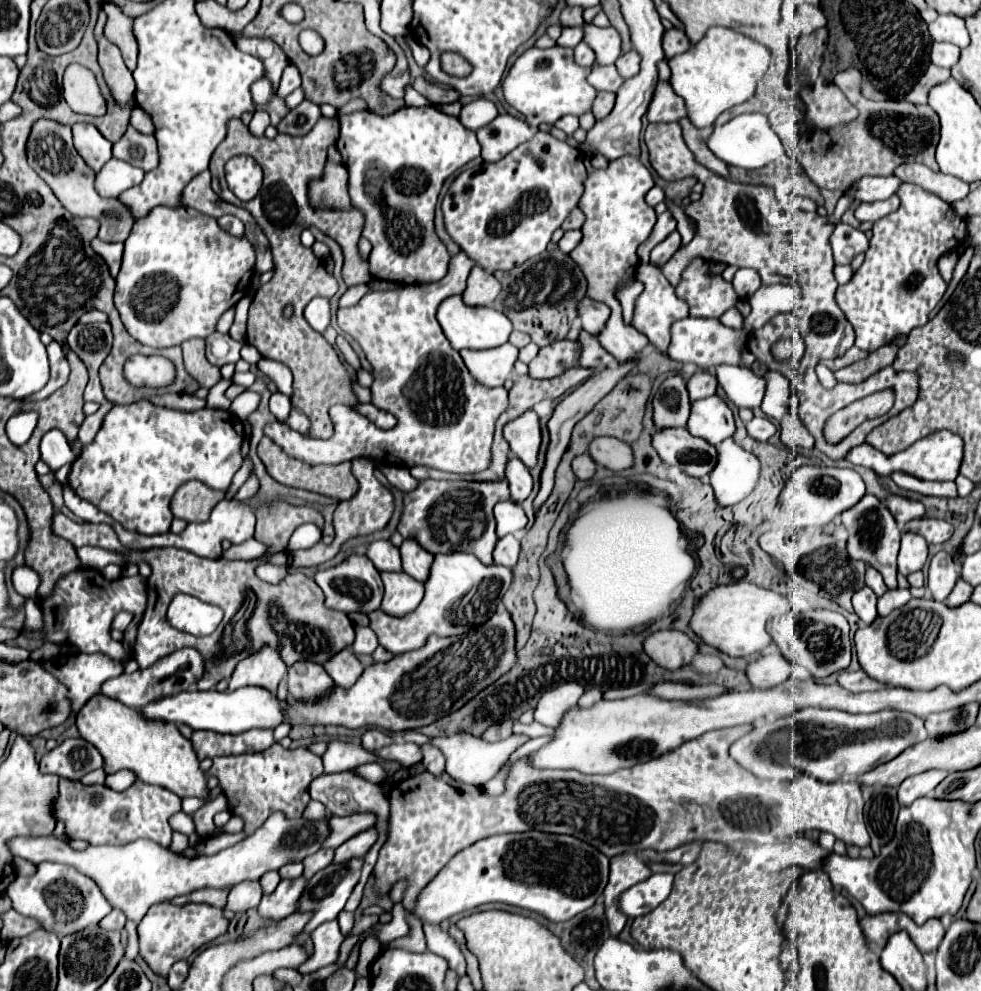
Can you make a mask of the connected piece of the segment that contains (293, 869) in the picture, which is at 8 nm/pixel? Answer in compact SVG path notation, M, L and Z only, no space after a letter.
M301 862L285 864L283 868L279 868L279 874L281 874L281 878L299 878L303 874L303 864Z

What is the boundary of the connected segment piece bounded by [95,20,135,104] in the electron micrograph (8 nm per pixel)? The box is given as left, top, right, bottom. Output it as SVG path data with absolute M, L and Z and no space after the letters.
M97 20L97 26L95 26L95 38L99 44L99 66L103 70L105 84L111 90L111 96L119 104L127 104L129 100L133 100L135 82L121 58L119 48L105 36L105 24L107 20Z

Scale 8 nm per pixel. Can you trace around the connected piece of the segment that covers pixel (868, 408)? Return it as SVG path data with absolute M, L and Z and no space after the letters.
M889 388L875 392L867 398L861 398L857 402L849 404L847 408L839 410L835 416L831 416L831 420L827 420L825 436L829 442L839 442L861 422L883 416L885 412L891 410L891 406L893 406L893 390L889 390Z

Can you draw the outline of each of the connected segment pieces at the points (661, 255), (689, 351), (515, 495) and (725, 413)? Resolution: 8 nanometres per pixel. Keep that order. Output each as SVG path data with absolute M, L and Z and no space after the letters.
M679 232L669 234L661 244L657 244L657 246L651 250L651 262L663 266L663 264L679 250L679 246L681 246L681 236L679 236Z
M683 318L677 320L671 326L671 344L669 344L669 358L677 362L693 362L701 366L703 370L715 374L715 368L719 364L739 364L741 362L741 352L739 352L739 340L743 340L745 332L743 330L733 330L723 326L715 318Z
M511 454L511 460L507 464L507 482L511 490L511 500L521 504L533 490L533 478L529 474L529 468Z
M709 396L699 402L691 402L691 416L687 430L693 436L707 440L711 446L731 438L735 434L735 416L725 400Z

